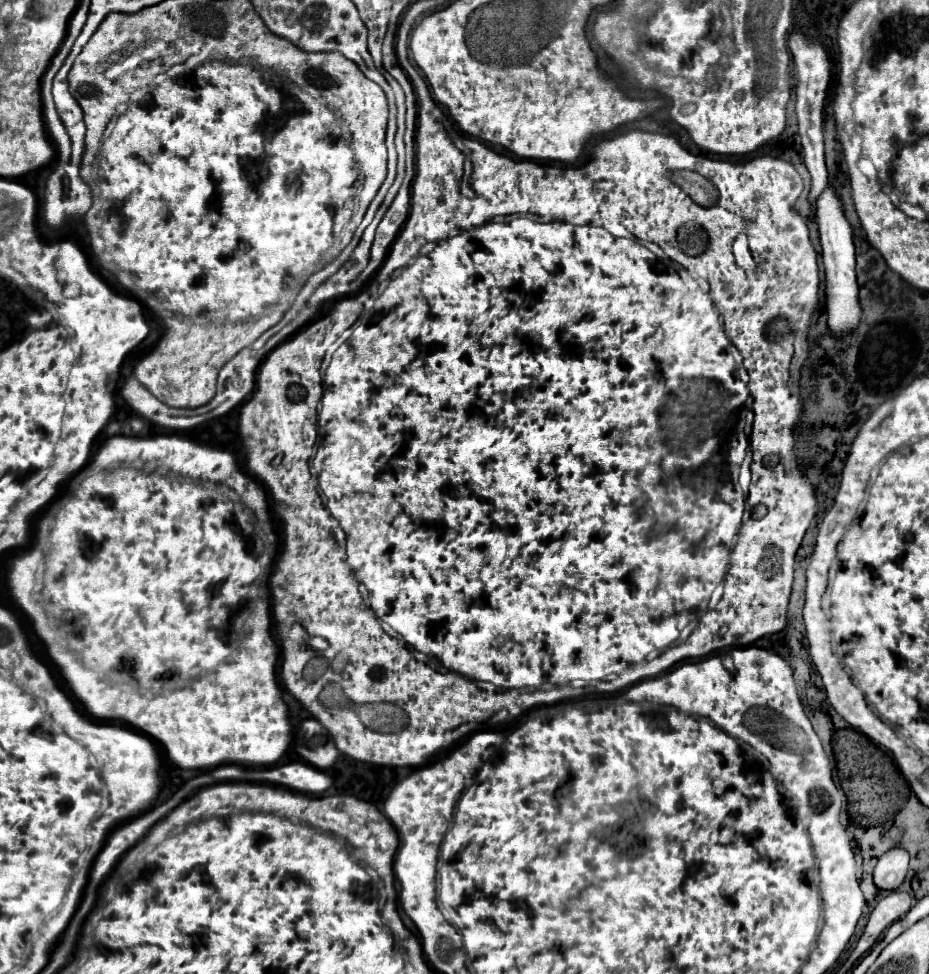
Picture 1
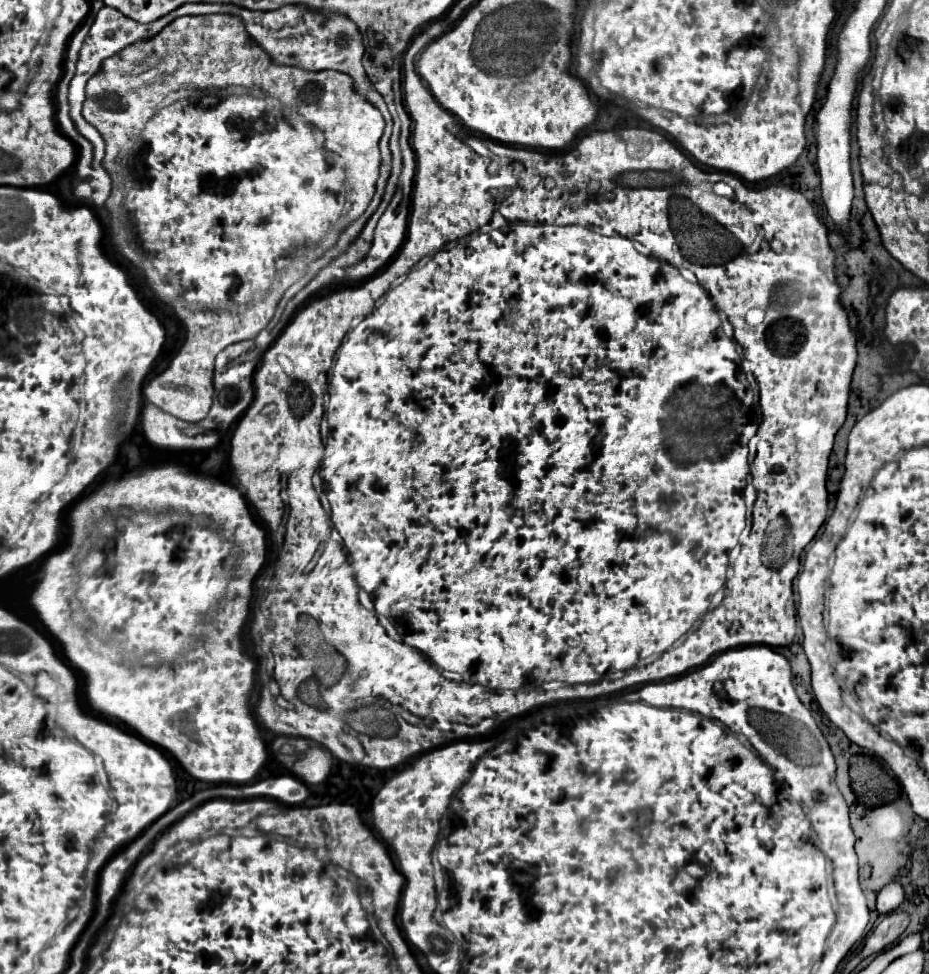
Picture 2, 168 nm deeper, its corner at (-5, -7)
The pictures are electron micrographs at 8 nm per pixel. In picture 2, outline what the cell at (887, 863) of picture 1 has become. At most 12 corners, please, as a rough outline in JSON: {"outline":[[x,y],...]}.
{"outline":[[887,883],[877,895],[877,911],[897,909],[905,899],[901,883]]}

